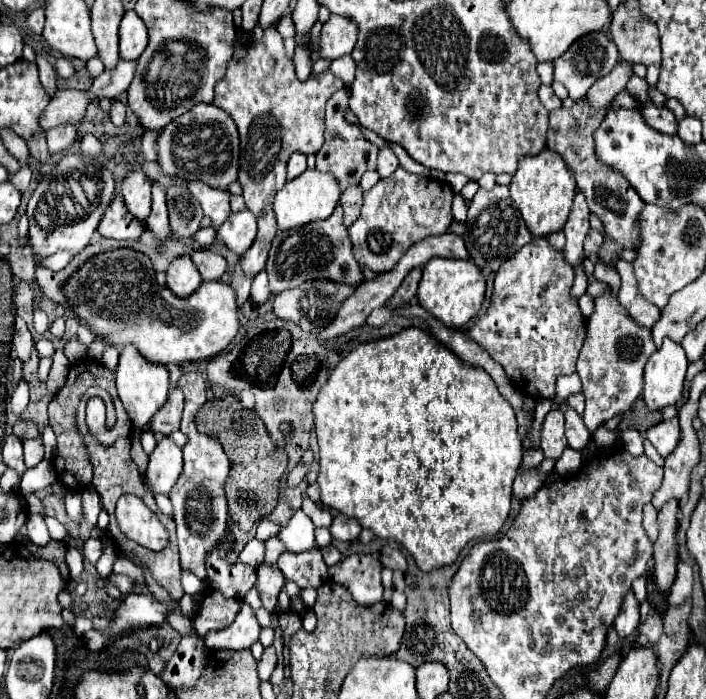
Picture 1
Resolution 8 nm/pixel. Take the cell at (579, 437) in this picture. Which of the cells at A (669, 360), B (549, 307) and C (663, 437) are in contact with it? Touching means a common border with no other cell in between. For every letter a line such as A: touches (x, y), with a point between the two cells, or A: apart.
A: apart
B: apart
C: apart

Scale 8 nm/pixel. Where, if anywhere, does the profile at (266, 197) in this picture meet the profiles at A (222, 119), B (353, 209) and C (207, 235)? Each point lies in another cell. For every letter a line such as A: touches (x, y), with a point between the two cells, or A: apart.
A: touches (238, 133)
B: apart
C: apart

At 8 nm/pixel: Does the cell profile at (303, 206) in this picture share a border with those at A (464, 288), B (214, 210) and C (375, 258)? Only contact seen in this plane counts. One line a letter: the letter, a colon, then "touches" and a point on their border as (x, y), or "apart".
A: apart
B: apart
C: apart

